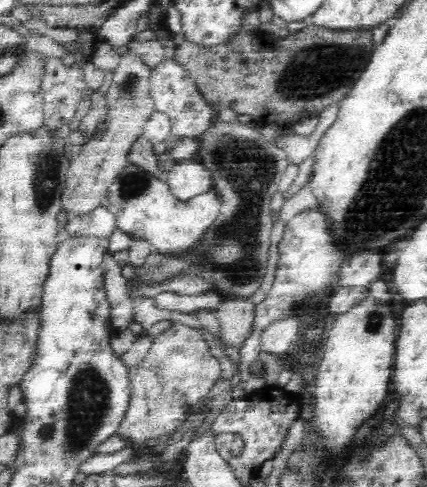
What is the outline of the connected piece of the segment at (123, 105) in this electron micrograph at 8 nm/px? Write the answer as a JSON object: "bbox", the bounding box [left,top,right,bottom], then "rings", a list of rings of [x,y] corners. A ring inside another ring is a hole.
{"bbox":[61,47,155,217],"rings":[[[131,47],[130,51],[121,56],[106,95],[105,102],[109,108],[109,115],[104,122],[104,128],[89,142],[79,146],[76,155],[71,159],[65,190],[61,196],[61,208],[68,217],[83,215],[101,205],[107,189],[129,165],[127,153],[130,144],[142,134],[145,123],[155,110],[150,92],[151,72],[152,68],[137,53],[136,47]]]}

